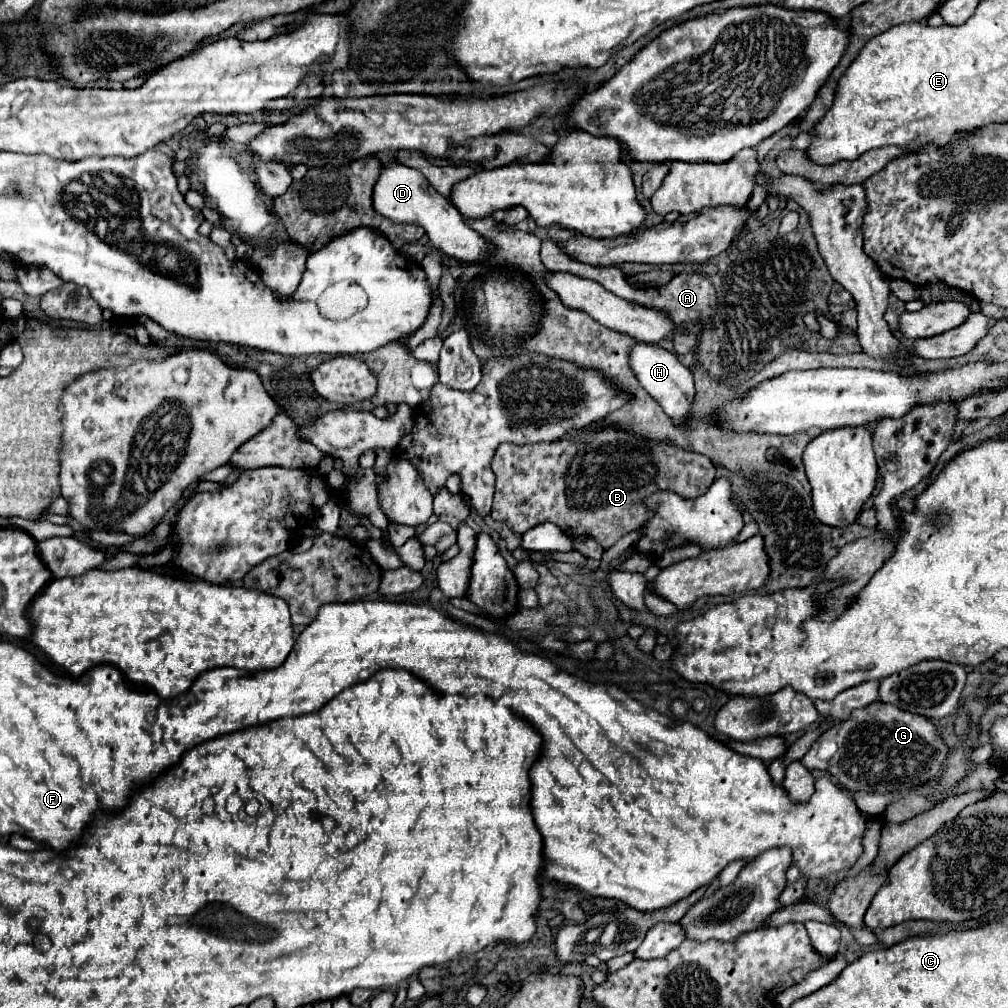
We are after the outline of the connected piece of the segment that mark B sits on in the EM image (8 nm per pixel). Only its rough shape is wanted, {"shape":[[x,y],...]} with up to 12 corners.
{"shape":[[613,428],[491,464],[491,516],[603,550],[657,490],[697,498],[713,462]]}

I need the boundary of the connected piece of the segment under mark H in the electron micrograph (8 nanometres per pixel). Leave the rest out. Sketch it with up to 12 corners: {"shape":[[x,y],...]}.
{"shape":[[635,342],[629,366],[675,420],[689,416],[691,370],[661,346]]}

